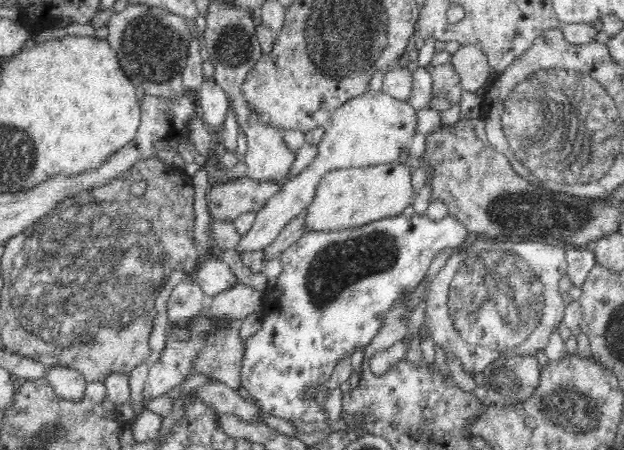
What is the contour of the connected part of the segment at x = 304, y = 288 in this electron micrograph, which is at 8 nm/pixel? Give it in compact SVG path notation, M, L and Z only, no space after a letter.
M415 214L410 218L399 215L352 230L306 232L279 256L284 270L275 281L276 290L272 288L272 296L268 294L266 298L263 294L262 328L246 339L241 386L266 414L294 422L326 420L324 410L306 390L324 384L340 360L350 358L356 348L365 348L379 334L384 312L388 312L406 290L414 290L425 279L433 258L446 248L459 249L470 239L466 227L450 215L442 220L430 220L426 214Z

